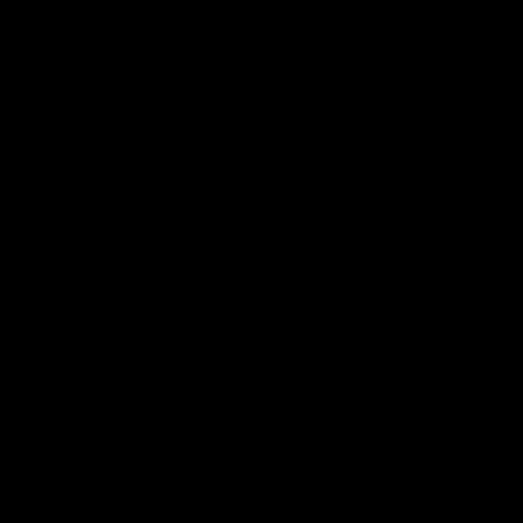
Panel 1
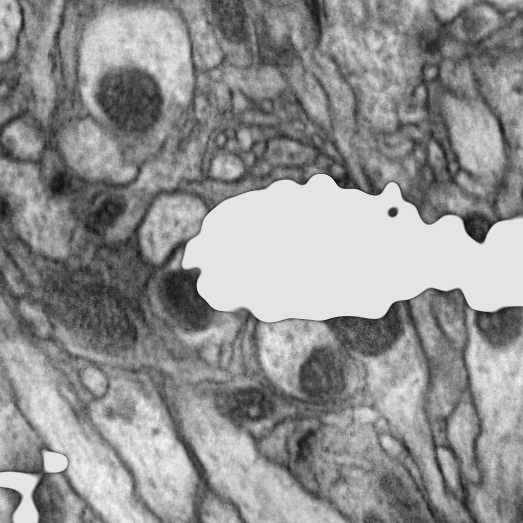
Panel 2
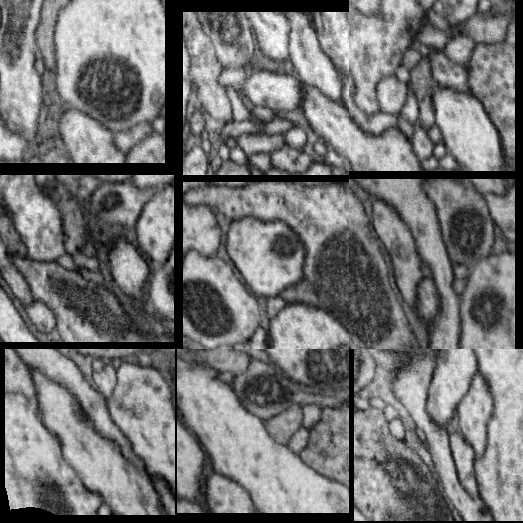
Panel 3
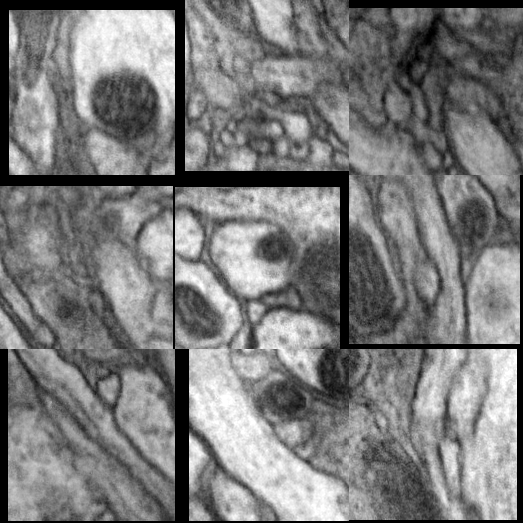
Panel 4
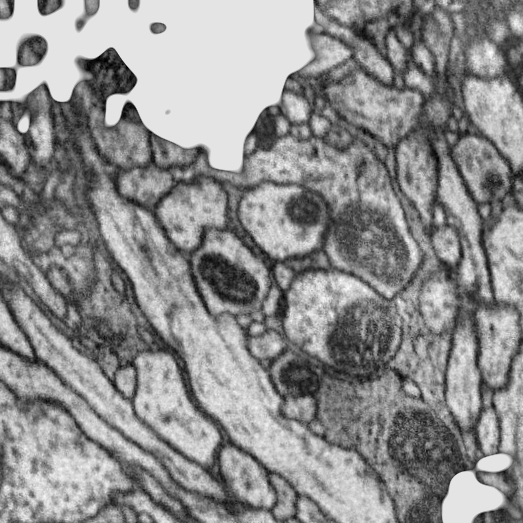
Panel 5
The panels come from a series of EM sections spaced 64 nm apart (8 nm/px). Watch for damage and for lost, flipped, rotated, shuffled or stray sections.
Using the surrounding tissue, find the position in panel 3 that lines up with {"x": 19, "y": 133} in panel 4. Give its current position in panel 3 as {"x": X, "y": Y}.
{"x": 1, "y": 111}

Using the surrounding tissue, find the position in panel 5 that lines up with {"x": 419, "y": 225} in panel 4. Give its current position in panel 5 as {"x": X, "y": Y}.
{"x": 437, "y": 195}

